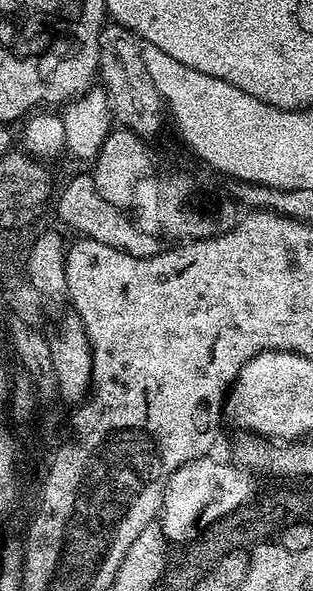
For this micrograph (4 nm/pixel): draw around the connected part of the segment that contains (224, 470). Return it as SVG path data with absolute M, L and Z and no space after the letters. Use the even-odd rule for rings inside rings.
M214 456L193 459L178 467L166 483L162 494L160 518L167 541L192 542L216 521L255 499L258 483L252 472L233 463L226 464Z

